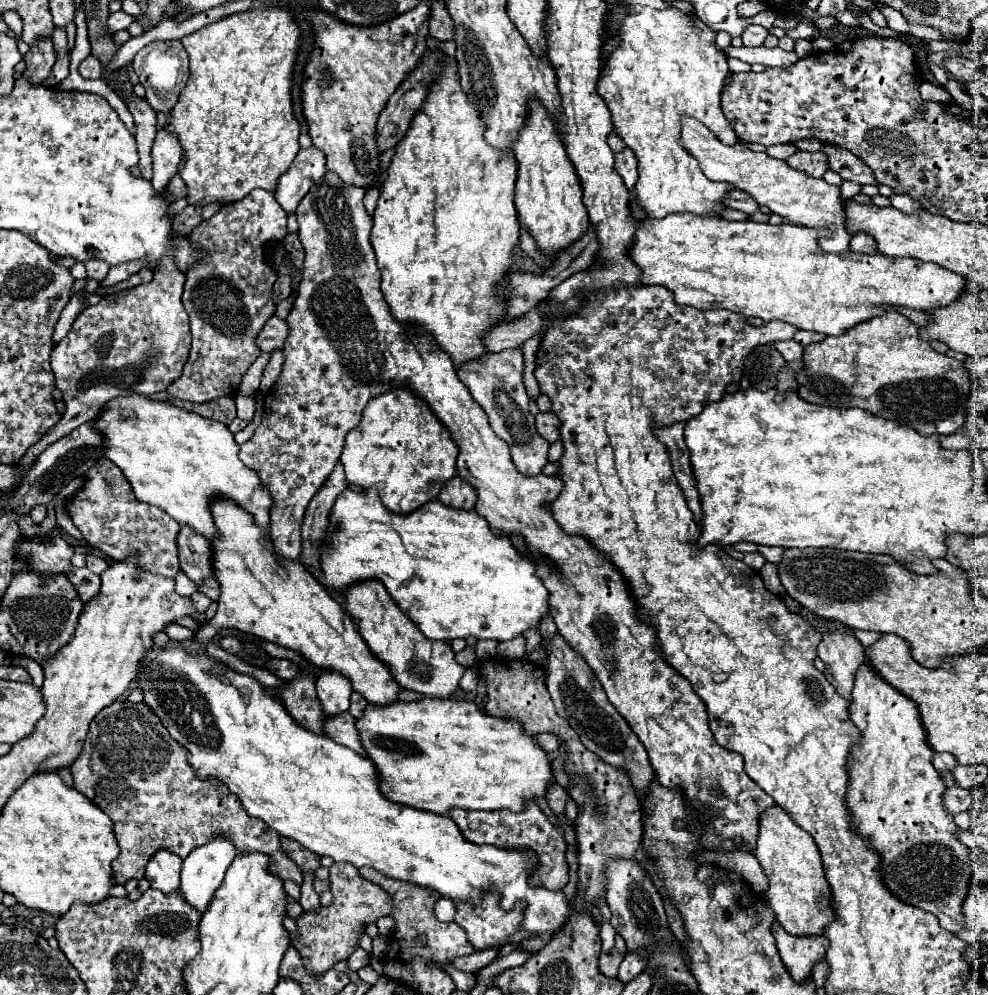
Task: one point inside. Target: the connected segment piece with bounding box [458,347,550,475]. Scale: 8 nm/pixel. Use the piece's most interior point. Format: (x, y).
(496, 384)

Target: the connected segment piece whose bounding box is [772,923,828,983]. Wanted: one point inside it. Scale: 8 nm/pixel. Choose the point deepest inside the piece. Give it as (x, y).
(799, 955)

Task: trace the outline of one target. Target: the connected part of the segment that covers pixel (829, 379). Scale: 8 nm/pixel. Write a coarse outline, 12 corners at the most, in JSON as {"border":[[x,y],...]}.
{"border":[[894,307],[808,345],[808,403],[952,435],[964,361]]}

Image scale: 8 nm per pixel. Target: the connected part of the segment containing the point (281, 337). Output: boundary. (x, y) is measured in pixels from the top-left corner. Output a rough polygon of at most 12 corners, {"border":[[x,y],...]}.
{"border":[[276,315],[264,323],[256,345],[260,351],[284,347],[288,325]]}

